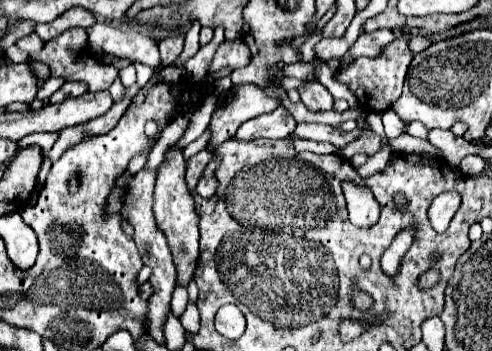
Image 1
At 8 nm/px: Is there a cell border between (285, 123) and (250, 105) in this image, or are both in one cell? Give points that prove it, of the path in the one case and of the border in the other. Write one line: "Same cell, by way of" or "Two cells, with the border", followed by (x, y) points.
Two cells, with the border (236, 135), (237, 130), (247, 120), (272, 112), (275, 108), (280, 107)

